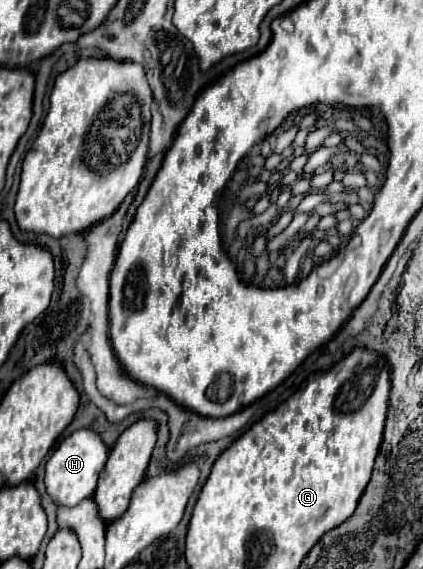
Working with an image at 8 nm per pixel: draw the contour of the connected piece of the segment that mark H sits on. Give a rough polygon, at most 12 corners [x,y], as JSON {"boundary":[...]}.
{"boundary":[[95,430],[67,436],[45,464],[59,506],[93,496],[109,450]]}

